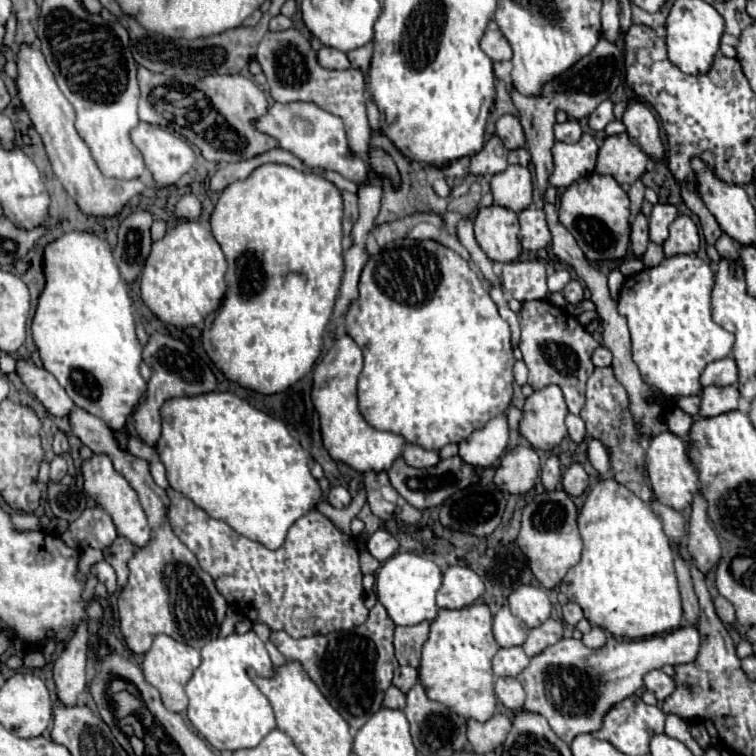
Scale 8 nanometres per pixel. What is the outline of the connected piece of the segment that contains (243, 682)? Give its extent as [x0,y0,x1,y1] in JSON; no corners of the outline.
[185,630,275,750]

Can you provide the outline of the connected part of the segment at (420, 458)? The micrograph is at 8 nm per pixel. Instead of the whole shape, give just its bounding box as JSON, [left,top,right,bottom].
[403,444,439,468]

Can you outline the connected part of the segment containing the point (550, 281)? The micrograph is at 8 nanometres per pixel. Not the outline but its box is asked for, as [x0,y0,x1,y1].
[547,270,571,292]

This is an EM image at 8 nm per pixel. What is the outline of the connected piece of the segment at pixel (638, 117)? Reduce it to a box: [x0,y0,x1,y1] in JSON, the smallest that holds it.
[623,102,665,160]

